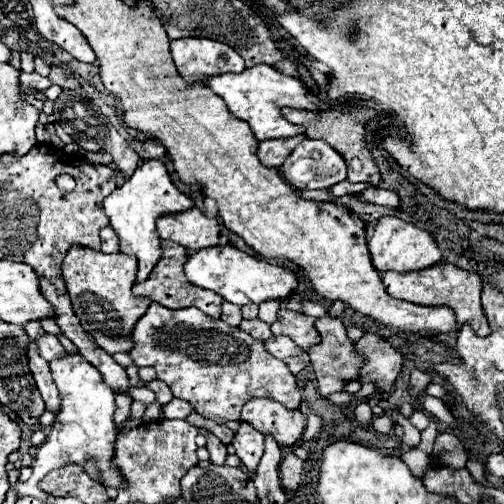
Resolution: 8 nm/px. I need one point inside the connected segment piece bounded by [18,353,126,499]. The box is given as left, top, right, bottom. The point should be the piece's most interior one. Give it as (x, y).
(84, 429)

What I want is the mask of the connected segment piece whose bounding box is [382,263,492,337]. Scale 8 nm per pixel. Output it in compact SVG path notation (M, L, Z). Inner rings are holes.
M440 263L434 265L430 269L422 269L422 271L410 271L410 273L396 273L396 271L386 271L382 275L382 283L386 287L386 291L402 301L410 301L410 303L418 303L418 305L428 305L428 307L438 307L438 305L446 305L456 313L456 321L458 321L458 331L462 325L470 325L474 329L476 335L484 337L490 331L482 303L480 303L480 293L482 293L482 283L480 277L476 273L458 269L450 263Z

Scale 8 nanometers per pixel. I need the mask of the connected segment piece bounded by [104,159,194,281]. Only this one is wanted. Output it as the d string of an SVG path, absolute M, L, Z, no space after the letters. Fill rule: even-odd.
M158 159L144 161L136 169L136 173L128 181L124 181L122 187L114 189L104 199L104 213L108 215L110 227L116 231L120 239L120 253L136 255L138 259L138 279L136 281L146 281L150 271L162 257L162 245L160 245L160 235L156 231L156 219L164 215L188 211L190 207L194 207L192 199L176 189L176 185L170 181L170 175L164 163Z

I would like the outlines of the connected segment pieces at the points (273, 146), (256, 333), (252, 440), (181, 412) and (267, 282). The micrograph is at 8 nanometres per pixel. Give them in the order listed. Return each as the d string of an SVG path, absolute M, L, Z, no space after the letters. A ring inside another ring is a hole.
M296 135L296 137L288 137L288 139L268 139L268 141L260 143L260 147L258 147L258 157L260 157L260 161L262 161L266 167L278 169L278 167L286 161L288 153L292 153L292 149L294 149L302 139L306 139L306 137L304 137L304 135Z
M260 319L242 321L242 323L240 323L240 329L246 331L246 333L250 333L254 339L260 339L260 341L268 341L268 339L274 337L272 331L270 331L270 325L264 323L264 321L260 321Z
M242 423L240 429L236 431L236 437L234 437L232 445L236 449L236 455L244 463L244 467L250 473L256 473L260 457L264 453L264 435L258 433L252 425Z
M172 399L168 405L162 407L162 417L164 419L186 419L190 413L194 413L192 405L180 399Z
M218 245L218 247L208 247L208 249L200 249L196 251L192 257L188 257L186 265L186 279L202 289L210 289L218 295L222 295L226 301L234 303L234 305L248 305L248 303L256 303L260 305L262 301L274 299L274 301L284 301L288 299L294 289L298 287L298 277L288 271L282 269L270 261L252 257L232 245Z

